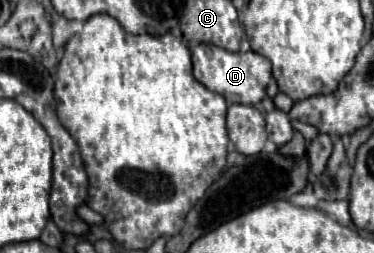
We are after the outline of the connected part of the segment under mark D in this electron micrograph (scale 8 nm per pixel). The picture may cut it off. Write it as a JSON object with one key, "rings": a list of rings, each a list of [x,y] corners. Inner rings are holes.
{"rings":[[[196,45],[192,47],[192,63],[194,63],[194,79],[200,81],[214,93],[220,93],[228,103],[256,105],[266,97],[266,87],[272,79],[272,63],[262,55],[248,53],[228,53],[218,47]]]}

